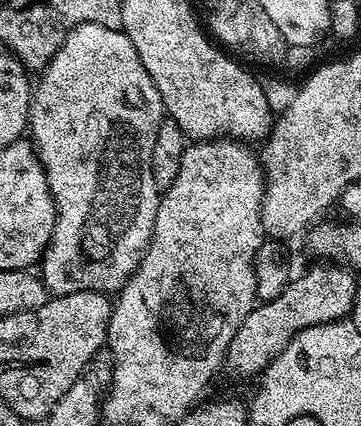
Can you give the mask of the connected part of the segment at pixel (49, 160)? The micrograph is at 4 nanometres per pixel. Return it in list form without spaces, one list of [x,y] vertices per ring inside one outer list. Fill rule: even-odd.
[[[85,23],[73,28],[66,36],[65,42],[59,47],[56,55],[50,59],[40,77],[41,82],[36,82],[35,92],[32,94],[31,131],[33,129],[33,134],[31,134],[31,140],[41,166],[45,169],[49,190],[53,196],[53,204],[57,206],[57,222],[53,228],[49,246],[46,247],[39,262],[40,280],[50,294],[75,293],[78,292],[80,286],[77,284],[81,281],[81,269],[97,269],[93,273],[92,288],[97,291],[109,289],[119,291],[129,281],[130,275],[133,274],[144,254],[145,246],[149,244],[149,238],[153,236],[159,190],[151,171],[151,155],[155,151],[155,135],[163,120],[161,96],[151,79],[151,75],[147,75],[147,67],[143,67],[128,35],[120,29],[109,30],[107,25],[96,25],[95,23]]]

